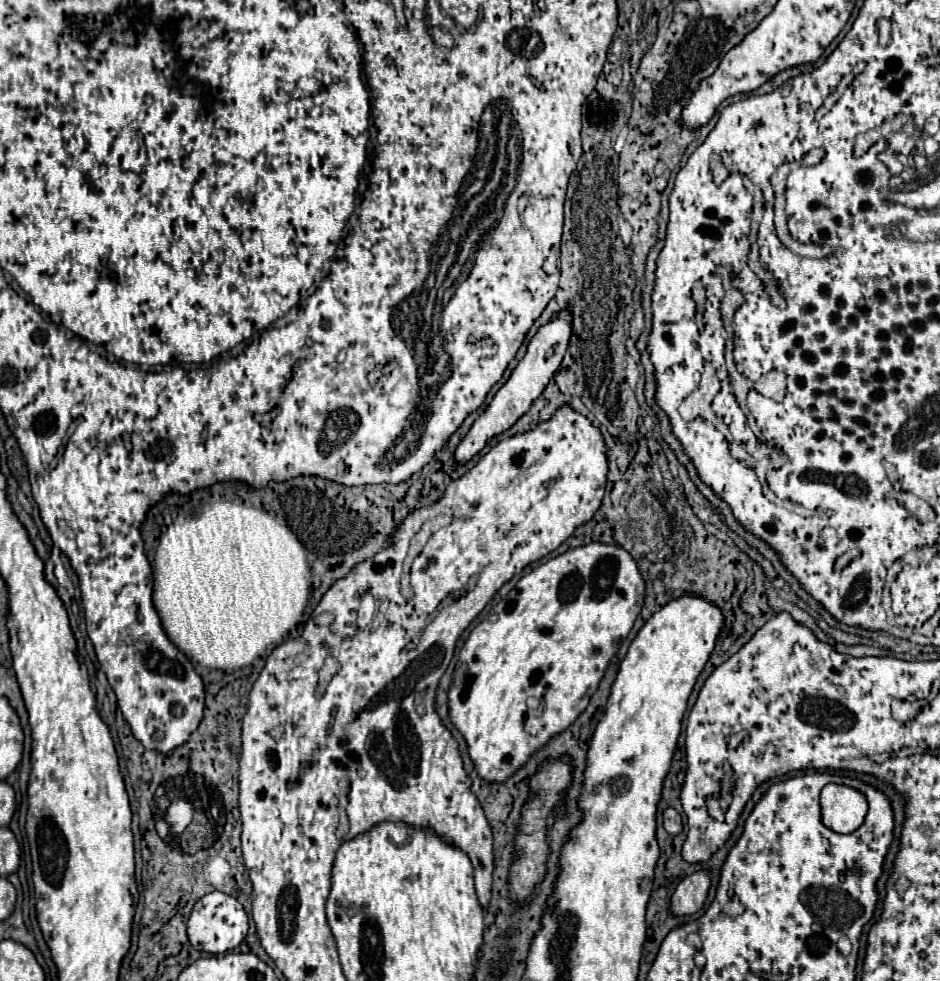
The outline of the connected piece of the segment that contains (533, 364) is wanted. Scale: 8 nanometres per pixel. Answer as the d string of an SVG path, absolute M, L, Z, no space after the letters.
M561 310L561 312L555 314L555 318L551 322L539 326L539 330L535 332L535 336L531 338L531 342L527 346L525 358L515 366L515 370L509 376L509 380L495 394L495 398L491 400L491 404L487 406L487 410L475 420L473 428L469 430L469 434L457 446L457 452L455 452L457 464L463 464L469 458L473 458L487 444L489 438L493 438L493 436L505 432L507 428L511 428L529 410L531 402L545 390L547 382L551 380L551 376L559 368L559 364L561 364L561 360L563 360L563 356L567 352L567 344L569 344L569 338L571 338L571 330L573 330L571 310Z

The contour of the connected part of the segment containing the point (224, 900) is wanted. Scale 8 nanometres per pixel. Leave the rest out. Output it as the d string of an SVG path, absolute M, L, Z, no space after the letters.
M211 892L205 894L201 900L197 900L187 922L187 936L191 946L199 952L209 952L209 954L219 954L237 948L245 940L247 930L249 930L249 920L243 906L237 902L237 898L223 892Z

